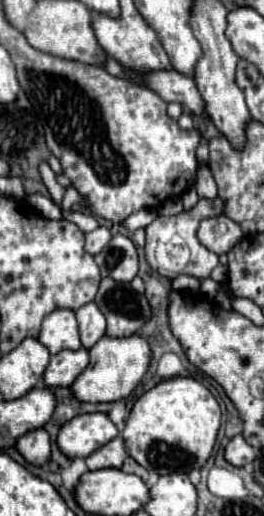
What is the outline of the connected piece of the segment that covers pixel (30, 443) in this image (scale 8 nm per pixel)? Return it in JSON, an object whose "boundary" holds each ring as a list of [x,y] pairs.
{"boundary":[[[44,428],[26,432],[24,436],[18,438],[16,448],[28,464],[42,466],[50,458],[50,436]]]}

